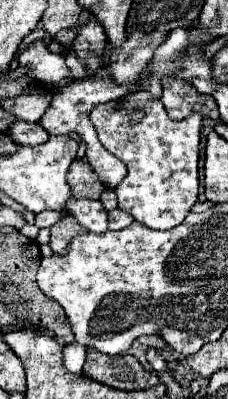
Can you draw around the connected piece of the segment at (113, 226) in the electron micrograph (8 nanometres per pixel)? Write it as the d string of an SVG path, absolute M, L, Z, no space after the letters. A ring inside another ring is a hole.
M120 208L110 210L108 218L110 218L110 230L122 230L122 228L126 228L126 226L130 226L134 222L134 218L128 212L120 210Z

